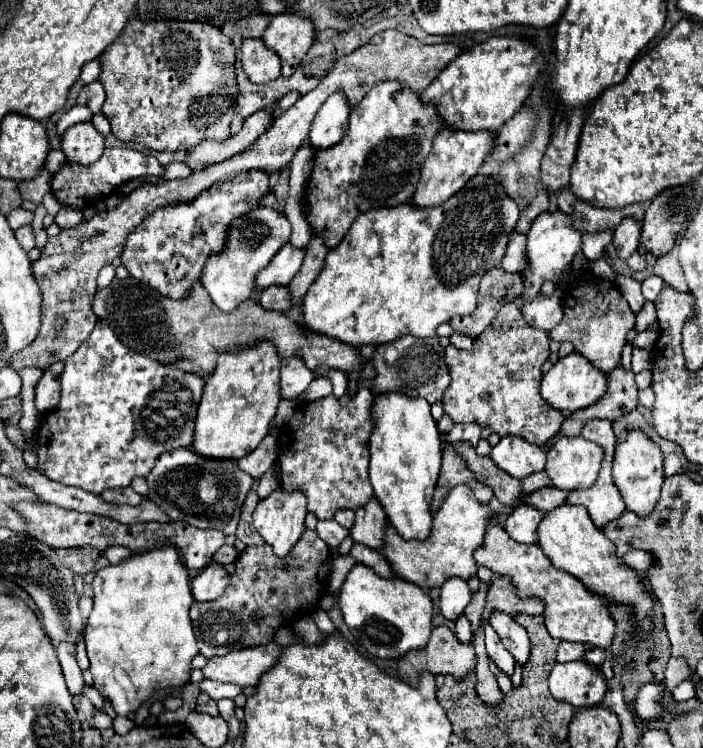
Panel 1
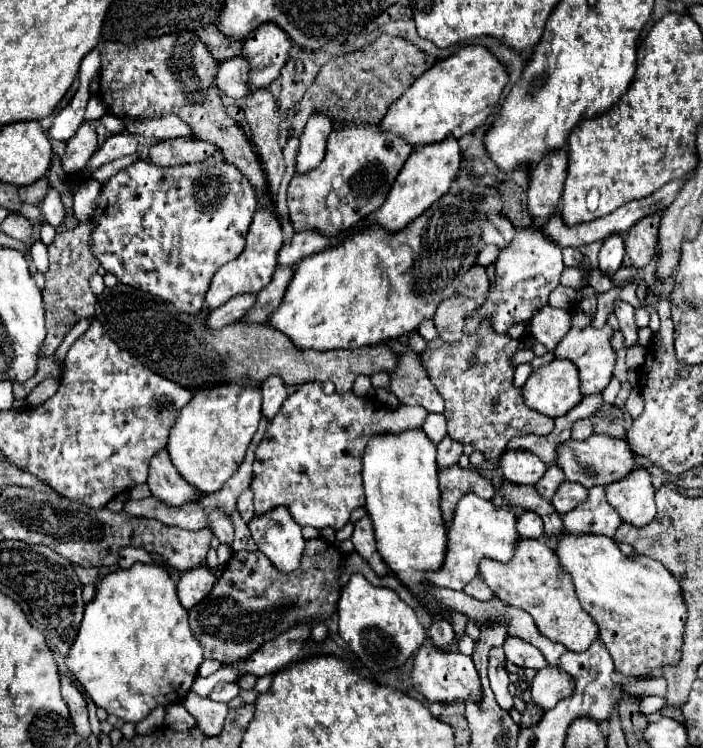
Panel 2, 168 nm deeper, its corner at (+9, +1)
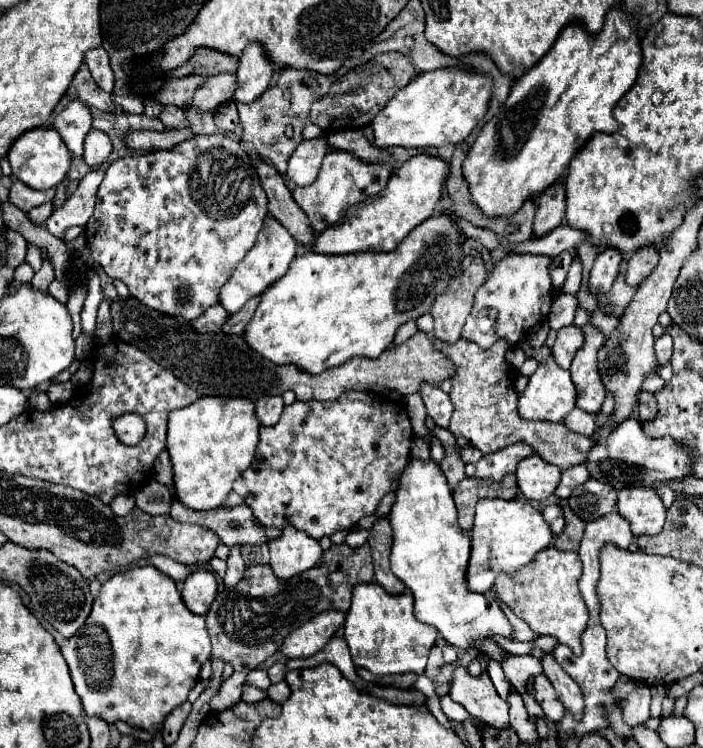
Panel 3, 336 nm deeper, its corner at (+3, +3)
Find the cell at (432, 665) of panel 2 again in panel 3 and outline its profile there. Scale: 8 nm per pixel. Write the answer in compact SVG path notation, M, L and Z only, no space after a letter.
M456 666L450 696L454 702L462 704L474 718L486 722L488 726L506 730L508 722L508 704L498 696L488 674L472 678L466 668Z

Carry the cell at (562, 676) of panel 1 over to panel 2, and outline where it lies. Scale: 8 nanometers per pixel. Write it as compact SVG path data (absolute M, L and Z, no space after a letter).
M544 666L544 670L536 672L530 692L532 692L532 700L540 708L550 710L562 698L568 698L568 694L572 692L572 678L568 678L568 674L564 674L560 668Z

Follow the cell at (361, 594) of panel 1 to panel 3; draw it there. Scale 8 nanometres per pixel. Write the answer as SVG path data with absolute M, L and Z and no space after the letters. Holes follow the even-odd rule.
M358 584L354 588L352 606L344 622L344 640L350 648L352 662L356 668L364 668L374 676L416 672L414 686L426 696L426 706L438 722L453 732L449 719L443 713L436 689L429 678L422 676L430 648L434 646L438 630L430 624L422 624L414 618L414 598L410 592L392 596L380 584ZM376 650L376 652L374 652Z

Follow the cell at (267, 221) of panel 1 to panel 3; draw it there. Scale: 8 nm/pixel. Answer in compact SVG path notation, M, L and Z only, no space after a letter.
M268 216L264 220L262 232L258 234L256 244L250 248L250 252L244 256L244 260L238 264L238 268L234 270L234 274L230 276L230 280L224 284L222 292L220 292L220 304L230 312L238 312L250 298L260 296L272 282L276 282L280 276L286 274L292 258L296 256L296 248L298 242L294 240L294 236L290 236L290 232L272 216Z

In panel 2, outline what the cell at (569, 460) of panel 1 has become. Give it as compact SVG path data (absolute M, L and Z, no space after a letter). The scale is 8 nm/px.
M592 434L582 442L578 440L564 442L564 446L556 450L556 466L564 470L564 478L568 482L576 482L576 484L582 484L584 488L592 488L596 484L606 486L624 478L632 468L636 468L636 462L632 458L632 452L626 440L616 440L604 434Z

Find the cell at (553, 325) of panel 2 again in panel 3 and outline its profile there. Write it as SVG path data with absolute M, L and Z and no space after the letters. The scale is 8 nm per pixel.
M576 326L562 328L558 330L558 338L552 348L552 356L564 370L568 370L572 364L574 352L578 352L580 346L582 346L582 330Z

